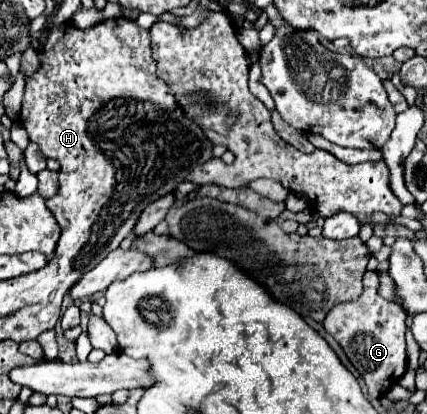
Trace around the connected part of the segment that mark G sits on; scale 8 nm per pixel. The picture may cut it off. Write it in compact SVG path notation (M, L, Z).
M367 271L363 275L363 293L355 301L335 305L323 327L343 347L349 361L361 373L371 397L383 397L407 371L407 345L405 345L405 319L407 313L379 295L379 273Z

